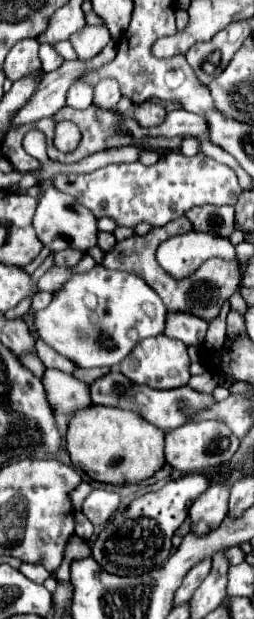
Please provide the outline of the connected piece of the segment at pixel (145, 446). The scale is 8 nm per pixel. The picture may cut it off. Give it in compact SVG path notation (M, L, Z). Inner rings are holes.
M90 406L86 410L80 410L78 414L72 414L68 422L66 432L66 450L72 458L72 464L82 468L90 478L98 482L142 482L148 476L152 476L156 470L164 466L164 432L156 426L150 426L150 422L142 422L138 414L126 412L126 410L114 410L110 406Z

